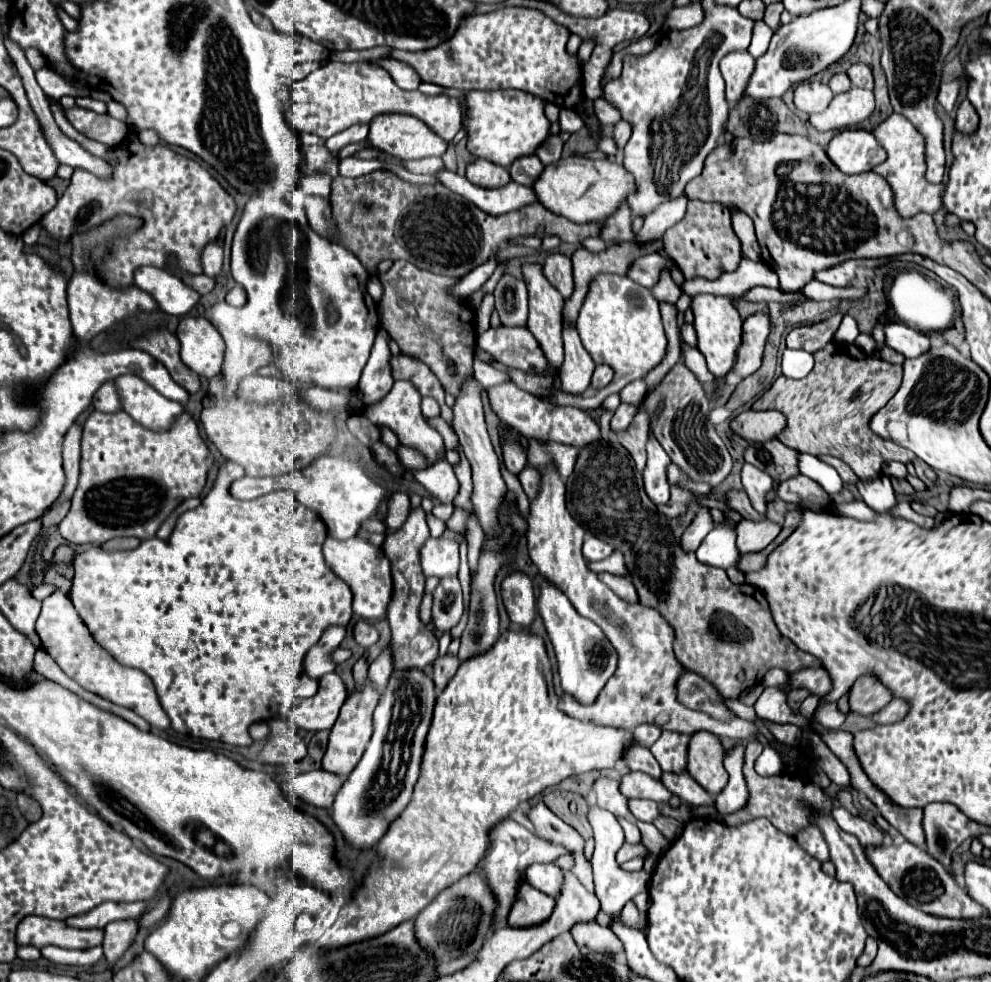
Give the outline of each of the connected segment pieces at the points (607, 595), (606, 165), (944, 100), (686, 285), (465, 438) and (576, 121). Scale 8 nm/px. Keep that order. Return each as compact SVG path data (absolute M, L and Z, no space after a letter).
M547 464L545 468L541 468L541 484L539 484L539 492L533 500L529 500L529 518L527 518L527 546L529 546L529 556L533 560L533 564L537 566L539 574L551 584L555 584L555 588L559 588L569 602L573 604L573 608L583 616L593 620L603 634L609 638L609 642L613 644L613 648L619 654L619 664L615 674L611 676L611 680L607 680L605 688L601 690L601 696L597 696L597 700L591 706L583 706L577 704L577 700L573 700L573 696L569 696L567 692L563 692L563 696L559 698L559 708L569 714L571 718L577 720L589 720L593 724L599 726L613 726L613 728L623 728L623 730L633 730L639 724L655 724L661 730L671 730L671 732L681 732L691 736L693 732L713 732L717 736L727 736L733 740L753 740L757 728L741 718L733 718L733 720L715 720L709 718L703 712L685 708L679 700L677 700L677 680L683 672L683 666L679 664L679 660L675 658L673 652L673 640L675 640L675 632L669 626L669 622L653 608L643 606L643 604L625 604L619 596L615 596L605 584L601 584L601 580L597 578L595 572L591 572L587 568L585 558L581 556L581 544L583 544L583 534L585 530L571 518L567 506L565 506L565 482L561 480L557 468L553 464Z
M561 158L557 164L549 164L543 168L541 176L531 186L537 192L537 202L541 202L547 210L557 216L565 216L577 224L585 222L601 222L611 216L627 194L635 192L633 176L625 172L623 166L603 160L589 158Z
M966 76L955 80L955 82L940 84L937 101L947 112L954 109L961 84L965 82L964 79L966 79L966 84L968 84L969 80L967 80Z
M743 258L741 266L731 274L723 274L717 280L691 278L691 280L685 280L679 288L687 296L695 296L699 292L709 292L709 294L739 298L755 286L769 286L769 288L781 290L781 284L779 284L773 268L763 268L763 264Z
M469 378L469 380L465 380L465 384L461 384L461 392L455 398L455 406L453 406L453 430L459 436L459 442L463 446L463 454L473 468L471 502L475 506L475 512L481 520L483 530L487 532L497 524L497 510L501 508L501 504L505 500L507 486L501 478L499 458L497 458L497 454L491 446L489 434L487 434L487 426L485 426L485 418L483 418L483 404L481 404L481 392L483 392L483 386L475 378Z
M563 108L559 112L559 128L561 128L561 132L573 134L573 132L583 128L583 120L581 120L581 116L575 110L565 110Z

